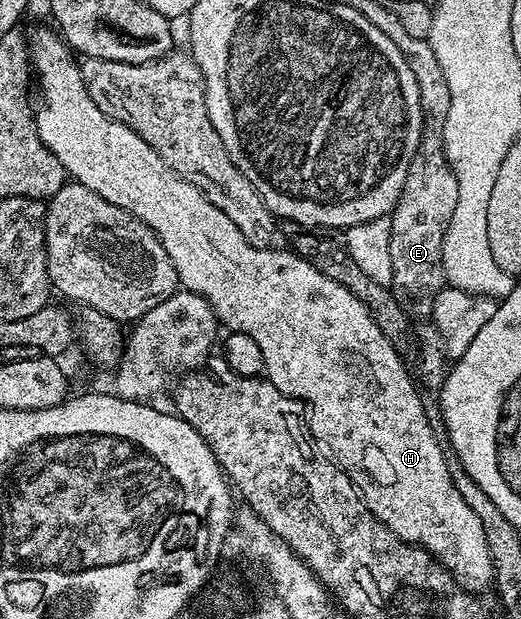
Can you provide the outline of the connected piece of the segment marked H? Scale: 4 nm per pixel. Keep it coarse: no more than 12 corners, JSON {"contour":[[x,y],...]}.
{"contour":[[25,43],[43,145],[155,231],[311,435],[468,590],[494,568],[420,389],[356,295],[250,244]]}

